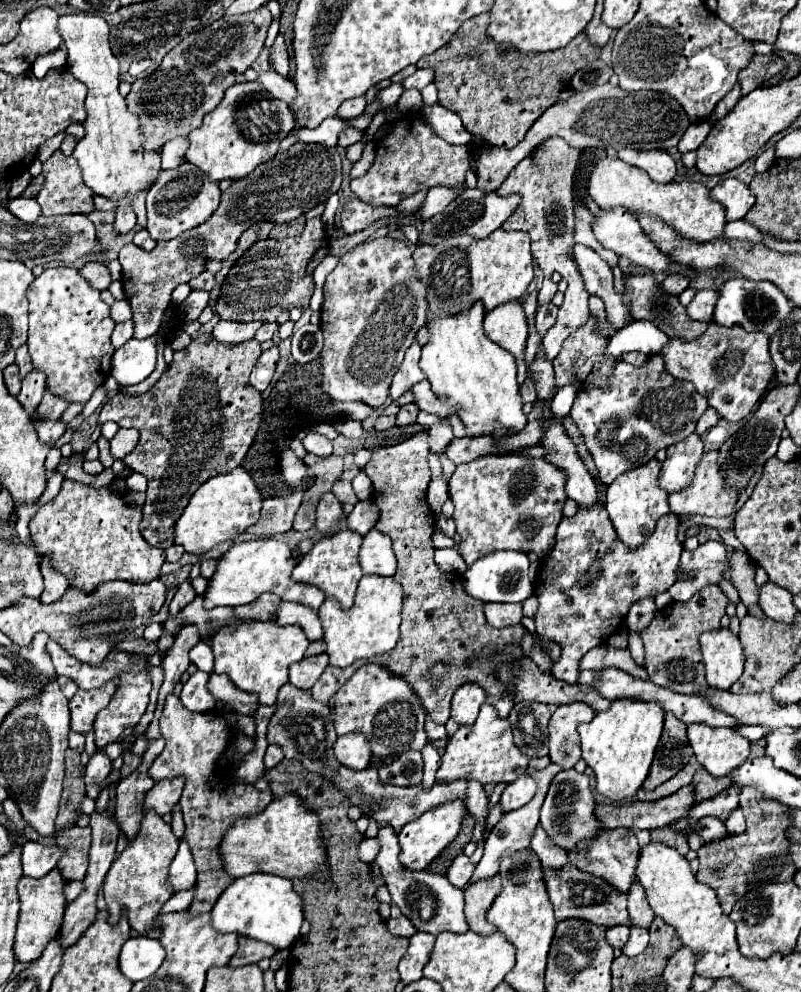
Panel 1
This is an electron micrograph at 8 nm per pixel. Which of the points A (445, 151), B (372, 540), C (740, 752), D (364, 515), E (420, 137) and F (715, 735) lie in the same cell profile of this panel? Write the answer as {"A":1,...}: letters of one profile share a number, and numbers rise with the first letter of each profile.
{"A":1,"B":2,"C":3,"D":4,"E":1,"F":3}

